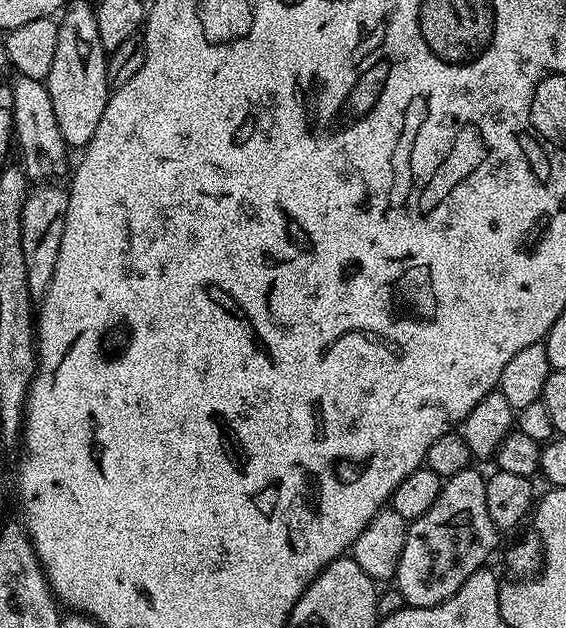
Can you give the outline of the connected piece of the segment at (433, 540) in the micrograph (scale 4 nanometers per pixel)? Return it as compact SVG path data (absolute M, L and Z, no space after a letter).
M468 466L457 474L443 480L443 489L437 494L437 502L421 514L421 518L410 521L405 534L405 544L401 546L399 561L395 567L393 584L399 587L399 596L408 608L428 608L445 602L463 584L470 581L471 575L488 563L491 551L495 548L497 529L489 518L489 506L485 506L485 486L487 485L484 473L479 473L475 466Z

